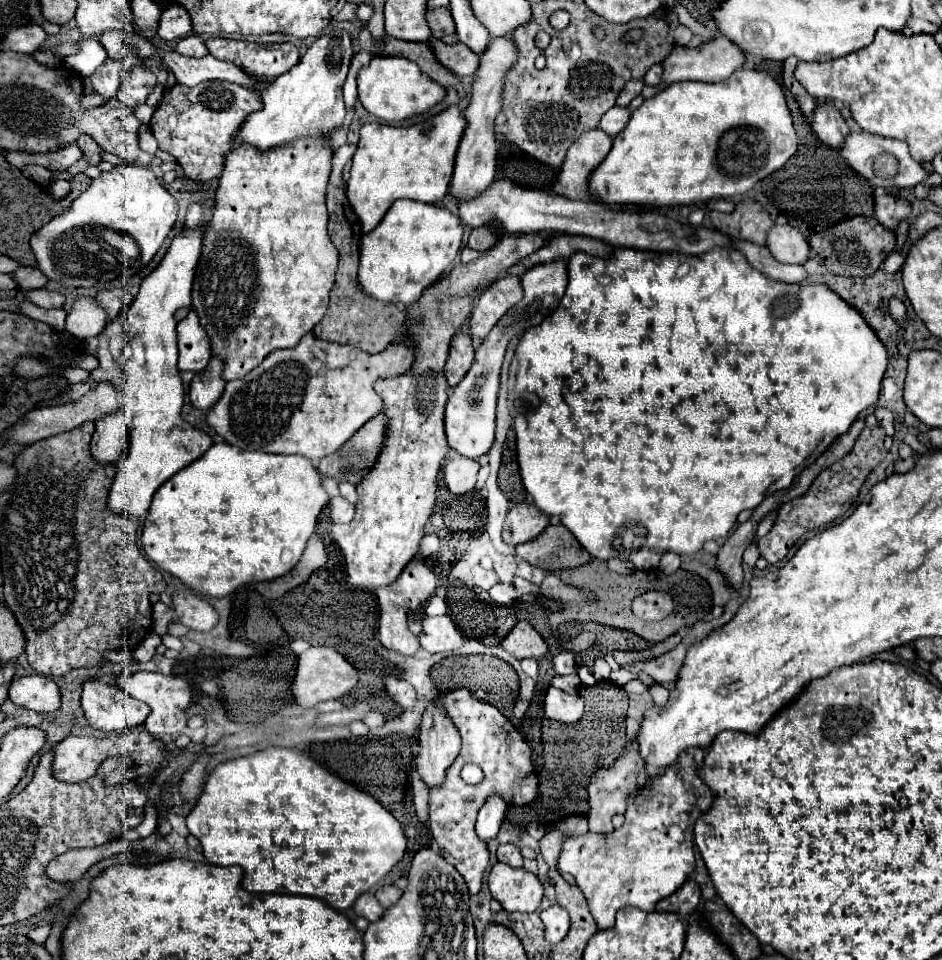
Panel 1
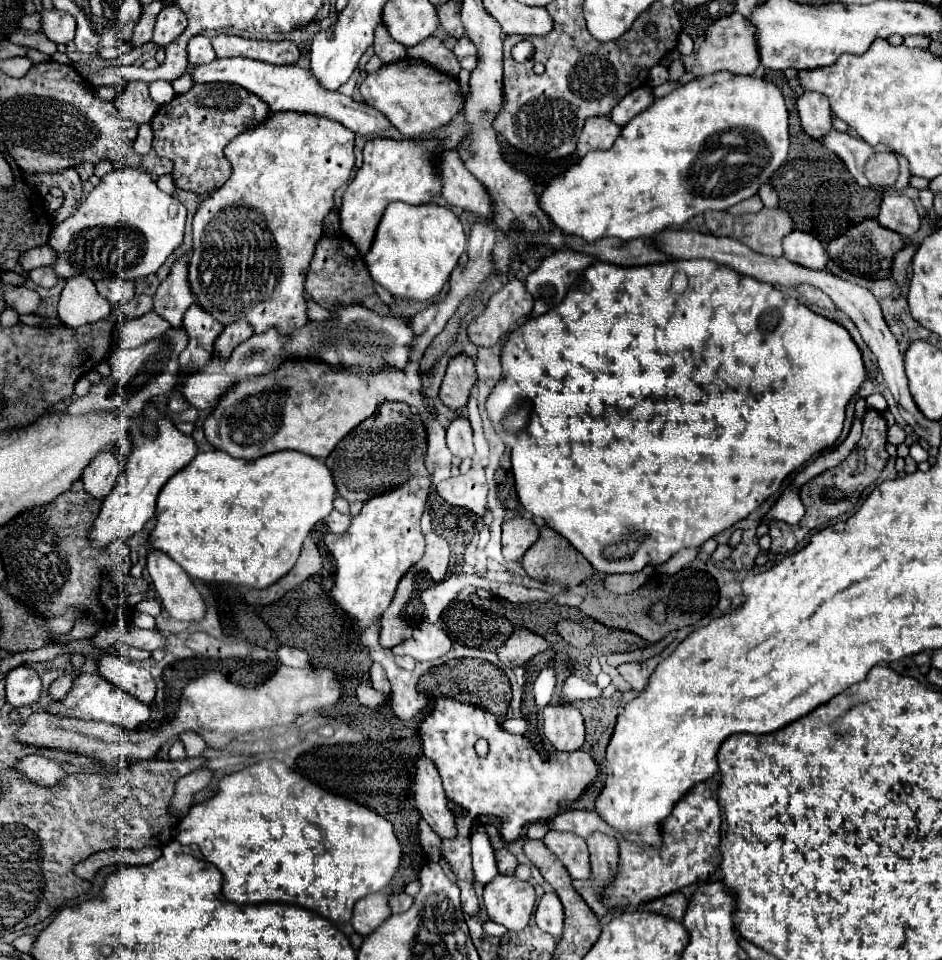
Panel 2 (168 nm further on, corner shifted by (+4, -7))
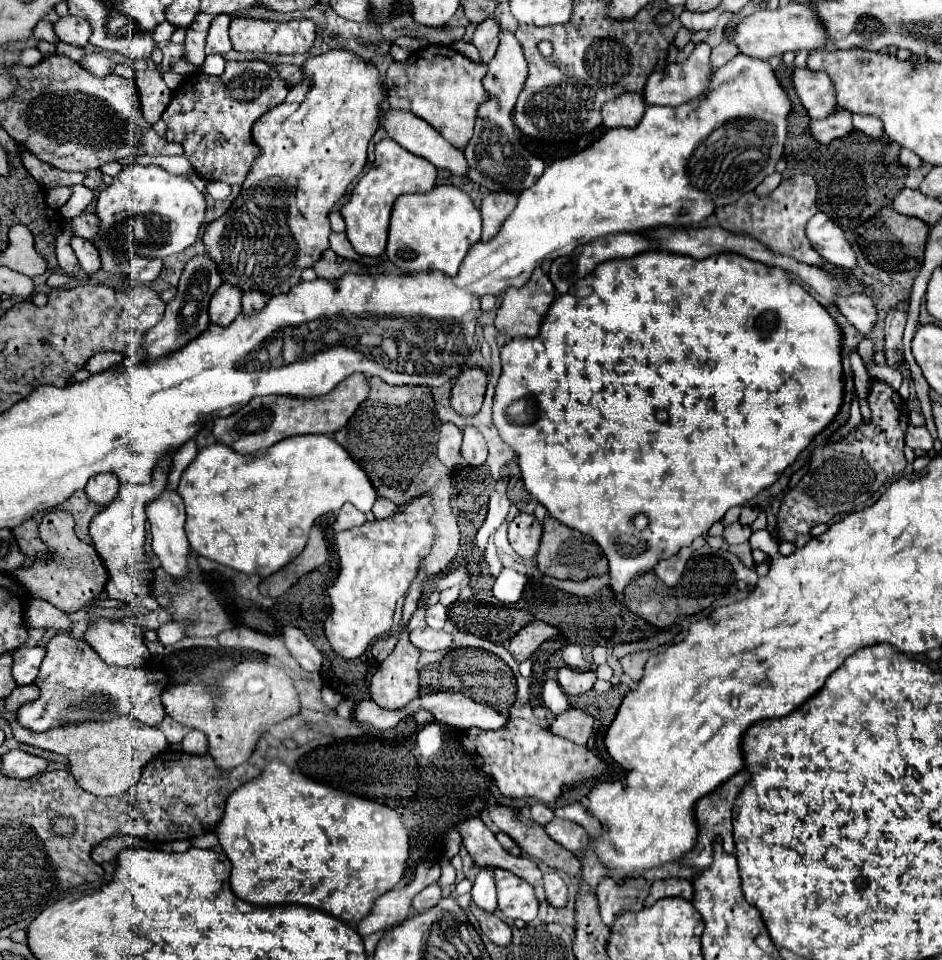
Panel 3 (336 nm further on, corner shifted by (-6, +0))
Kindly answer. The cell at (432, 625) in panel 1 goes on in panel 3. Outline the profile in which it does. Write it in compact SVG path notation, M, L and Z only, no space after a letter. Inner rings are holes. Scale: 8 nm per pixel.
M422 627L410 633L410 641L422 651L442 651L452 645L452 635L446 631L436 631L432 627Z

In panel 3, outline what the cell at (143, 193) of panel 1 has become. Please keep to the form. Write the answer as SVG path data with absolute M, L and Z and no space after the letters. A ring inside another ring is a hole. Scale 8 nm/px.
M130 165L122 167L122 171L114 177L112 185L108 185L100 195L96 203L96 215L100 219L98 235L104 239L104 243L110 247L112 243L120 243L124 249L132 251L138 257L144 259L166 259L170 255L176 255L184 249L188 249L196 237L198 229L204 221L204 195L184 177L176 177L166 173L164 169L156 165Z

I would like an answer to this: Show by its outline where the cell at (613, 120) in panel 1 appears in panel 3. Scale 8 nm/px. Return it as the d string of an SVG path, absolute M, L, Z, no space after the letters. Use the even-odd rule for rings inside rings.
M698 43L692 55L682 65L670 65L670 73L660 71L648 77L644 87L644 101L646 105L666 105L676 107L690 97L700 95L708 85L710 69L710 47L708 43Z

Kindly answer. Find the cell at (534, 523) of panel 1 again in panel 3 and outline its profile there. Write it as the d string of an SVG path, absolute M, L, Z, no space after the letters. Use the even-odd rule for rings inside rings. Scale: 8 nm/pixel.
M516 515L508 527L508 539L520 557L534 557L542 537L542 523L534 515Z

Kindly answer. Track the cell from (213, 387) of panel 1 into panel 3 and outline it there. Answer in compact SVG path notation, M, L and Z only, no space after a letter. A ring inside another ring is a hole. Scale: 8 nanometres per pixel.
M246 291L242 297L242 313L244 315L254 315L260 311L260 307L264 307L268 303L268 295L260 293L260 291Z

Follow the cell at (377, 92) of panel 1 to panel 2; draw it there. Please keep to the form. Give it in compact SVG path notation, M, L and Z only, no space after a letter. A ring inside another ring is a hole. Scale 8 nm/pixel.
M410 58L384 64L378 72L370 72L360 86L360 94L364 102L380 110L404 138L420 138L422 134L448 126L466 100L454 76L442 76L442 72L434 72L430 64Z

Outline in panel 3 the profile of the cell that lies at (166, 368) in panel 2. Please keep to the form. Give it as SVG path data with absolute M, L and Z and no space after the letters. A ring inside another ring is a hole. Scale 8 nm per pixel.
M196 255L194 259L190 259L182 271L182 277L178 281L178 293L176 297L166 305L166 313L164 319L154 325L152 329L148 329L148 333L144 333L142 339L142 349L146 351L146 359L144 361L154 361L160 357L166 357L168 353L174 353L182 347L186 347L192 339L196 339L200 333L204 333L210 325L208 321L208 301L214 293L216 287L220 287L222 277L220 273L216 273L216 265L212 265L212 261L208 261L208 257Z

